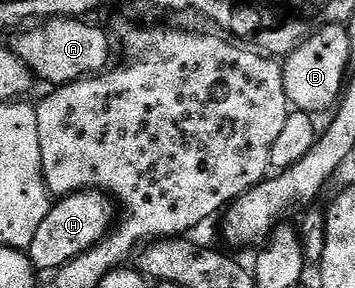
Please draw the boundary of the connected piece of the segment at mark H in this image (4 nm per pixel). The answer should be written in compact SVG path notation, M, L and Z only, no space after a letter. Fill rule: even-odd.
M78 190L76 194L62 195L37 228L33 244L29 244L25 253L36 271L54 272L95 247L105 235L111 233L116 221L116 203L110 194L104 194L102 190Z

